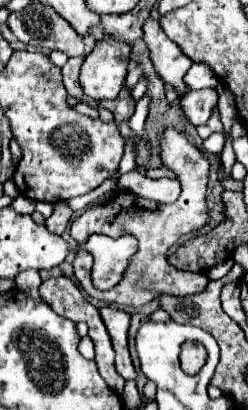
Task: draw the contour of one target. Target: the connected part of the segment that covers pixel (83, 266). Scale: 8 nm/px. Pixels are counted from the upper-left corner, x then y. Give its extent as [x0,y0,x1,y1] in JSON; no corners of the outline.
[70,128,210,308]

